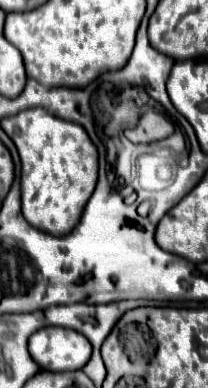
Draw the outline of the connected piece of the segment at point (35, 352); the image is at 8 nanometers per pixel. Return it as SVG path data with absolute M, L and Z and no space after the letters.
M48 326L30 336L30 356L42 370L80 370L90 360L92 346L76 330Z

